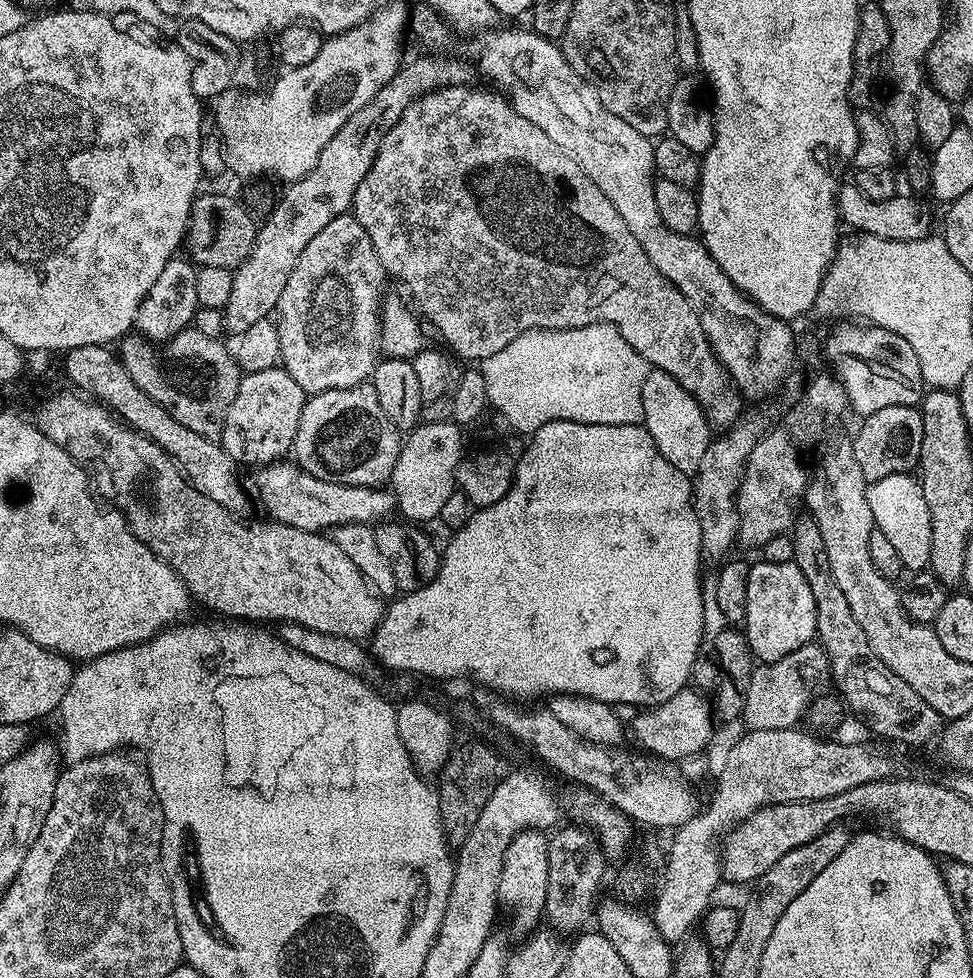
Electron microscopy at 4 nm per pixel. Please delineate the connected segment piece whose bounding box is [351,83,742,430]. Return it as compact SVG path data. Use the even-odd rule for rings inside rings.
M467 83L436 88L432 92L425 92L412 101L410 106L406 106L398 122L394 122L392 129L382 138L376 157L354 194L351 211L356 221L366 230L366 234L370 234L370 242L385 273L391 279L393 276L412 295L412 300L416 303L415 311L436 327L437 334L449 344L447 347L453 353L456 351L462 359L468 360L464 362L483 362L490 358L490 354L498 354L498 350L510 346L510 342L514 342L514 338L518 338L523 332L535 328L566 330L591 324L612 324L620 331L622 338L626 338L626 342L630 342L630 346L634 346L634 350L638 350L638 354L646 358L649 366L670 374L687 392L696 397L713 429L731 428L741 419L742 396L724 365L712 352L710 342L702 330L702 322L698 322L698 314L694 314L690 302L682 298L679 290L666 277L658 274L654 262L646 258L646 250L638 246L638 238L634 238L634 234L630 234L626 227L626 222L622 222L622 214L614 210L614 202L610 202L610 198L606 198L606 194L602 194L602 190L598 190L598 186L590 182L582 166L578 166L578 162L574 162L574 158L570 158L570 154L566 154L566 150L562 150L558 142L553 142L547 134L542 134L542 130L538 130L534 122L522 118L522 114L513 110L511 103L499 91L487 92L484 88L472 87L471 83Z

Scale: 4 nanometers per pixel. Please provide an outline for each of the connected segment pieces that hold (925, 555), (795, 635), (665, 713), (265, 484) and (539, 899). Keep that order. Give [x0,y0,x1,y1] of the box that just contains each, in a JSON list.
[[868,472,930,570],[742,559,816,664],[630,686,714,762],[246,459,397,533],[500,827,550,937]]

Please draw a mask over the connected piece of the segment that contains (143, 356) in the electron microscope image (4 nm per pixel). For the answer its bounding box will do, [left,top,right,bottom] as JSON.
[118,326,242,441]

